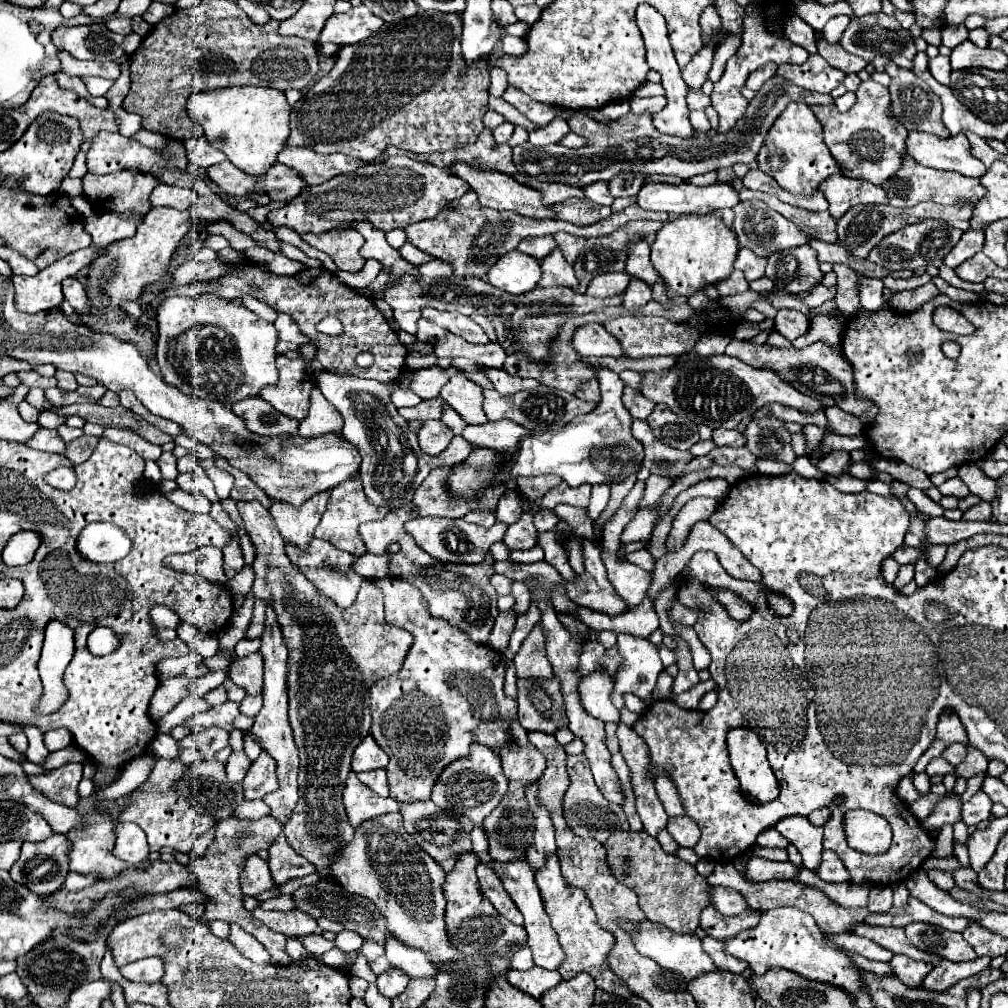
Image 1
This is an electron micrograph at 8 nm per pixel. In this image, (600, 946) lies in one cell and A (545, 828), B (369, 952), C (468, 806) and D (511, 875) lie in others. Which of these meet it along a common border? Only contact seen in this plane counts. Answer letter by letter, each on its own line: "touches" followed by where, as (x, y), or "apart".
A: touches (545, 861)
B: apart
C: apart
D: touches (549, 919)

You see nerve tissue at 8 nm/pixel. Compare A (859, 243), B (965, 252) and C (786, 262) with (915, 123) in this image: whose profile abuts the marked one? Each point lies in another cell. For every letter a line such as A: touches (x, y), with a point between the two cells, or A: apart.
A: apart
B: apart
C: apart

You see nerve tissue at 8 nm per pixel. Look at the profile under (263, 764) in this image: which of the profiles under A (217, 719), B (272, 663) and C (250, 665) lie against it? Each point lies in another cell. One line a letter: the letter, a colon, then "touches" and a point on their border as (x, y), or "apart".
A: apart
B: touches (275, 773)
C: apart

